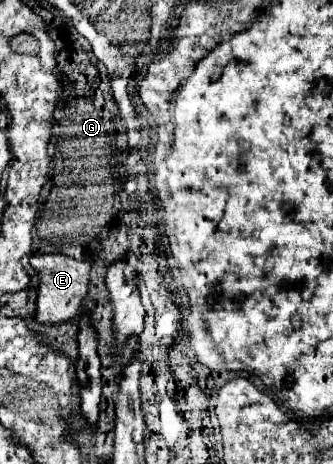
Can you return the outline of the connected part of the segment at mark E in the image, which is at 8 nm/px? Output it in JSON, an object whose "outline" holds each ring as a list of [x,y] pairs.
{"outline":[[[38,255],[38,257],[30,257],[30,265],[40,275],[38,299],[36,299],[36,321],[46,325],[58,325],[78,317],[82,299],[86,297],[88,291],[90,261],[76,261],[66,255]]]}

